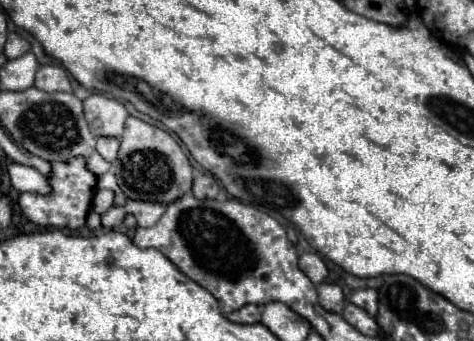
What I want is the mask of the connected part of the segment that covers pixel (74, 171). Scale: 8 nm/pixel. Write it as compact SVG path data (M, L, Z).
M83 156L69 158L67 162L51 162L51 176L49 176L49 186L51 192L47 196L43 194L33 194L33 192L23 192L17 198L21 214L39 226L51 226L51 228L69 228L69 230L79 230L85 226L87 214L91 210L93 194L97 188L97 176L87 168L87 160Z

